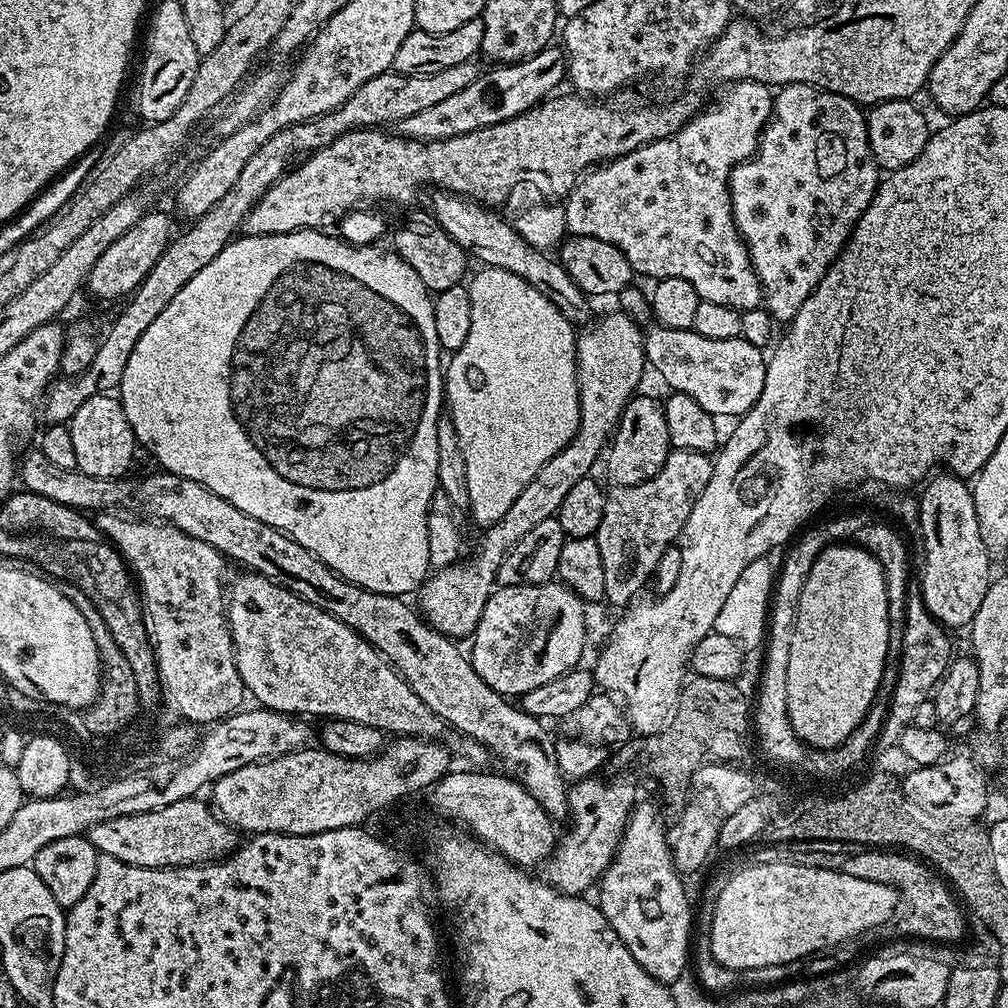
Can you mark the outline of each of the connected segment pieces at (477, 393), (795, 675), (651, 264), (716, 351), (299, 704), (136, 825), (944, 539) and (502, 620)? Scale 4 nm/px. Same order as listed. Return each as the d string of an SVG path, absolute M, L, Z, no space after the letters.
M487 266L481 267L479 270L481 272L473 278L472 284L467 285L470 294L470 335L467 336L466 342L462 342L462 346L457 352L451 353L449 360L452 361L449 364L447 361L444 394L447 415L452 417L453 424L457 428L458 442L461 444L462 454L465 456L466 482L469 484L469 502L471 504L470 515L472 514L480 526L487 526L498 522L498 518L502 518L502 514L506 514L506 510L510 510L510 506L516 501L518 494L522 494L522 490L526 490L530 478L534 478L534 474L538 474L540 467L546 462L550 462L550 458L554 458L554 454L558 454L558 450L562 450L574 438L580 426L580 395L576 381L578 332L573 324L562 315L558 306L554 306L554 302L550 302L550 298L546 298L546 294L534 290L534 286L530 286L525 280L518 278L518 274L510 274L505 268Z
M841 542L827 545L818 554L816 561L810 566L810 574L804 579L802 598L798 602L798 610L794 617L794 627L790 633L789 670L786 678L786 706L788 707L790 722L800 740L815 748L838 748L842 741L854 731L864 720L865 714L870 710L876 698L879 682L882 681L883 666L888 659L888 591L884 567L876 561L875 557L855 542Z
M737 80L731 84L725 84L719 89L716 96L717 104L712 104L708 109L697 111L691 120L687 120L672 136L650 142L638 150L634 150L625 156L619 156L616 160L609 160L587 172L576 181L575 188L568 193L566 203L563 205L564 223L567 231L574 236L589 236L590 238L602 238L602 242L610 242L630 258L630 266L633 273L644 276L652 276L656 280L662 278L686 278L694 290L698 290L701 300L706 302L718 302L718 306L730 306L739 312L745 312L751 308L761 307L762 289L760 280L756 277L756 271L752 268L752 259L748 256L748 248L740 238L740 232L736 223L732 221L732 203L728 193L728 178L732 175L732 169L744 160L748 160L756 152L756 146L760 139L760 133L764 131L765 124L772 117L772 102L774 92L771 87L757 80Z
M653 326L652 329L647 329L647 331L644 332L644 359L650 365L651 371L653 368L653 370L669 384L669 389L671 389L672 392L681 392L690 398L694 398L694 402L698 402L698 406L702 406L702 410L706 410L711 416L717 418L723 418L723 416L739 418L747 414L748 411L756 405L758 398L762 394L762 386L766 382L766 370L768 369L765 353L758 346L750 346L750 342L740 339L739 336L726 338L725 340L719 340L718 338L702 338L702 334L692 331L690 328L686 330L674 330L673 328Z
M251 570L237 578L226 592L228 629L234 642L238 674L242 674L245 689L256 699L257 705L271 708L273 712L299 714L304 718L331 718L353 720L374 726L385 734L440 738L446 732L444 721L412 692L400 673L385 660L377 648L362 638L337 616L331 616L318 606L296 596L288 588Z
M200 798L174 802L174 806L166 806L162 810L150 810L142 814L126 814L118 818L110 818L106 822L98 822L88 829L88 841L96 848L101 856L118 858L118 862L126 862L130 866L143 868L185 868L191 864L207 864L214 860L222 860L238 847L237 829L219 815Z
M933 475L923 485L924 493L918 496L918 532L920 536L924 535L924 569L918 573L918 579L926 610L930 610L934 619L945 628L955 630L963 624L964 627L971 625L974 614L978 614L978 606L982 606L982 598L986 598L994 571L988 565L990 553L980 533L971 487L961 477L943 475Z
M559 582L497 587L471 641L470 659L478 678L505 698L519 698L576 668L588 636L584 608L585 601Z

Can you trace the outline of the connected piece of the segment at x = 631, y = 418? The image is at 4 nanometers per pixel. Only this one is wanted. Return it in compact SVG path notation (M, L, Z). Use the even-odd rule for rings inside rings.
M633 395L620 416L620 422L606 449L606 461L608 460L608 476L615 487L638 486L658 470L666 462L668 453L673 451L670 442L670 430L666 430L666 414L663 403L652 396Z

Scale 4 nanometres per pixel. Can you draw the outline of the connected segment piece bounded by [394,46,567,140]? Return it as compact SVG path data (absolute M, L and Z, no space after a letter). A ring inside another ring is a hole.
M549 46L528 59L489 68L489 72L488 69L481 71L480 76L466 86L466 90L458 90L458 94L453 94L451 98L445 98L418 114L410 114L410 118L399 120L394 126L395 131L407 140L445 140L450 136L501 124L536 107L567 77L566 57L558 46Z

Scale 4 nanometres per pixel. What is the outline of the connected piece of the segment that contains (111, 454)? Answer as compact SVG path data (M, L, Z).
M115 395L88 398L78 407L77 412L67 422L67 426L70 430L70 439L74 442L76 467L81 472L90 474L94 478L111 480L123 477L127 473L124 471L131 466L132 455L138 452L138 445L124 408Z

